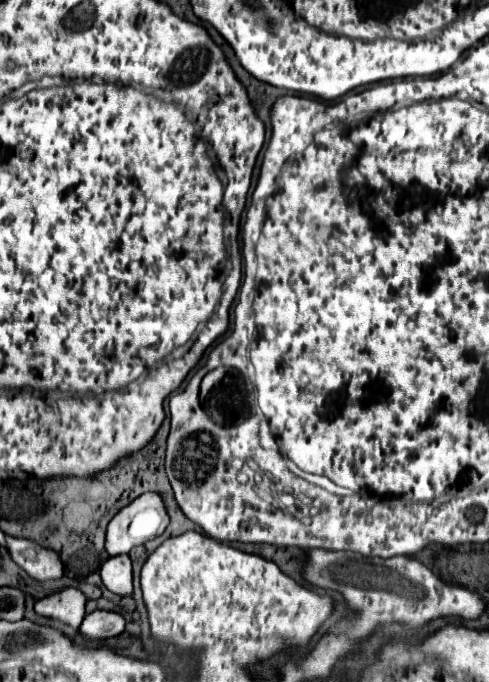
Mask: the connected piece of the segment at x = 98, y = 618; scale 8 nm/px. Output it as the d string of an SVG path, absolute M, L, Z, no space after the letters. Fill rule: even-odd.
M96 610L92 614L88 614L80 626L80 632L88 638L112 638L118 636L120 632L124 632L126 620L122 614L116 612L106 612L106 610Z

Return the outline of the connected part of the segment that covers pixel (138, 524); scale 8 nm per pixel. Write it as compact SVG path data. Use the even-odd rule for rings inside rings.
M146 492L110 520L106 550L110 556L128 554L134 546L164 534L168 522L170 518L166 514L162 496L156 492Z

